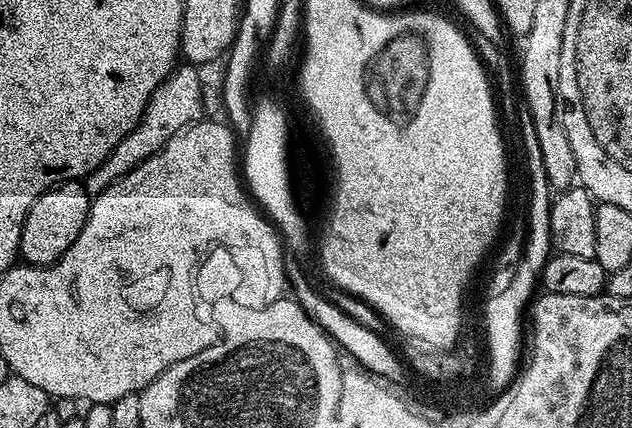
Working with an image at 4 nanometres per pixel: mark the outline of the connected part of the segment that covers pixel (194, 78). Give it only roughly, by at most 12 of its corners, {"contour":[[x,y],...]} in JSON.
{"contour":[[178,63],[83,183],[90,197],[204,116],[197,69]]}

